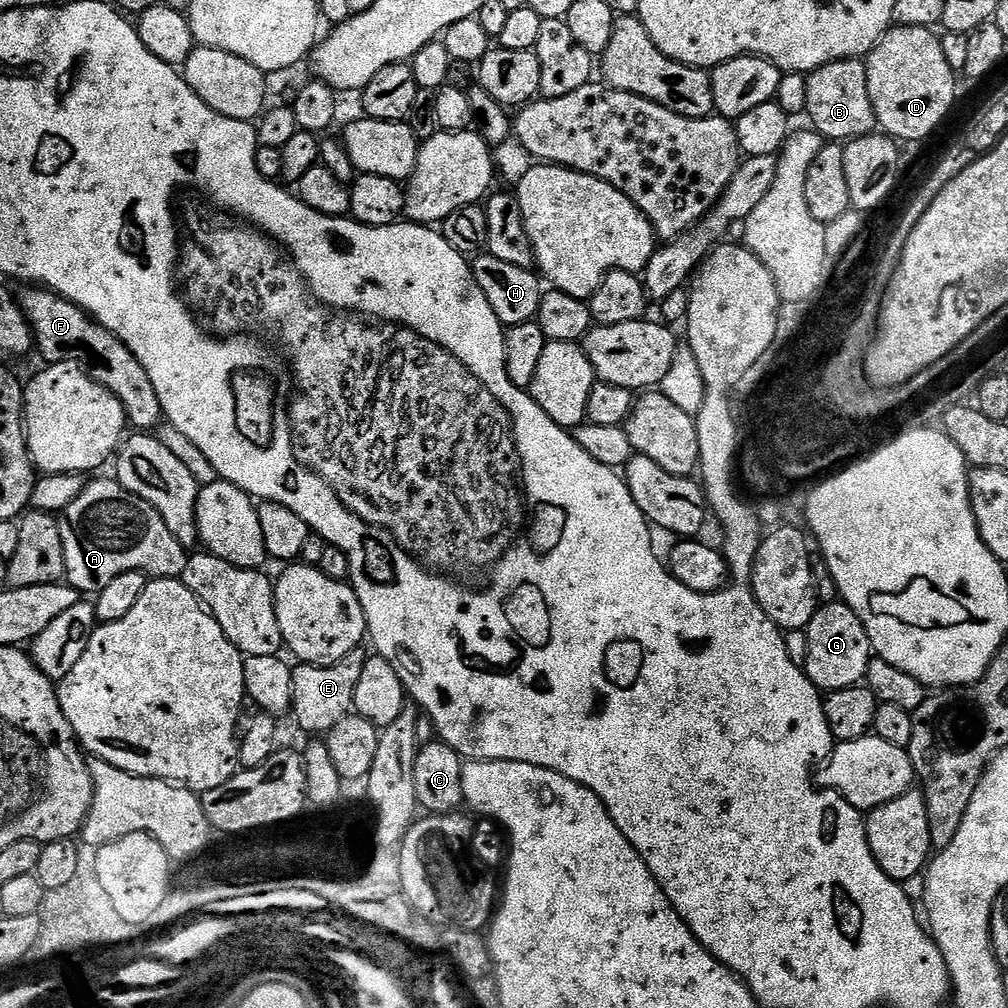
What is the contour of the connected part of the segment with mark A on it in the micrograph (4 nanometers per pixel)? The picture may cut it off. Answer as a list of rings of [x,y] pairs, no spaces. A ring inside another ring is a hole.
[[[96,480],[85,483],[82,494],[66,506],[66,510],[59,517],[62,530],[62,550],[64,551],[64,574],[67,583],[80,591],[81,594],[95,594],[101,592],[118,574],[127,572],[142,572],[149,578],[163,578],[174,580],[183,577],[189,553],[180,545],[178,538],[170,534],[170,526],[162,522],[162,514],[150,506],[138,494],[126,490],[119,480]]]

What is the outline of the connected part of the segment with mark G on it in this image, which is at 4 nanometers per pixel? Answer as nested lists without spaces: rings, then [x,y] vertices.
[[[821,603],[806,629],[808,653],[803,669],[808,673],[810,682],[825,693],[863,685],[870,662],[874,659],[866,626],[862,626],[858,614],[854,614],[854,610],[848,604],[835,603]]]

